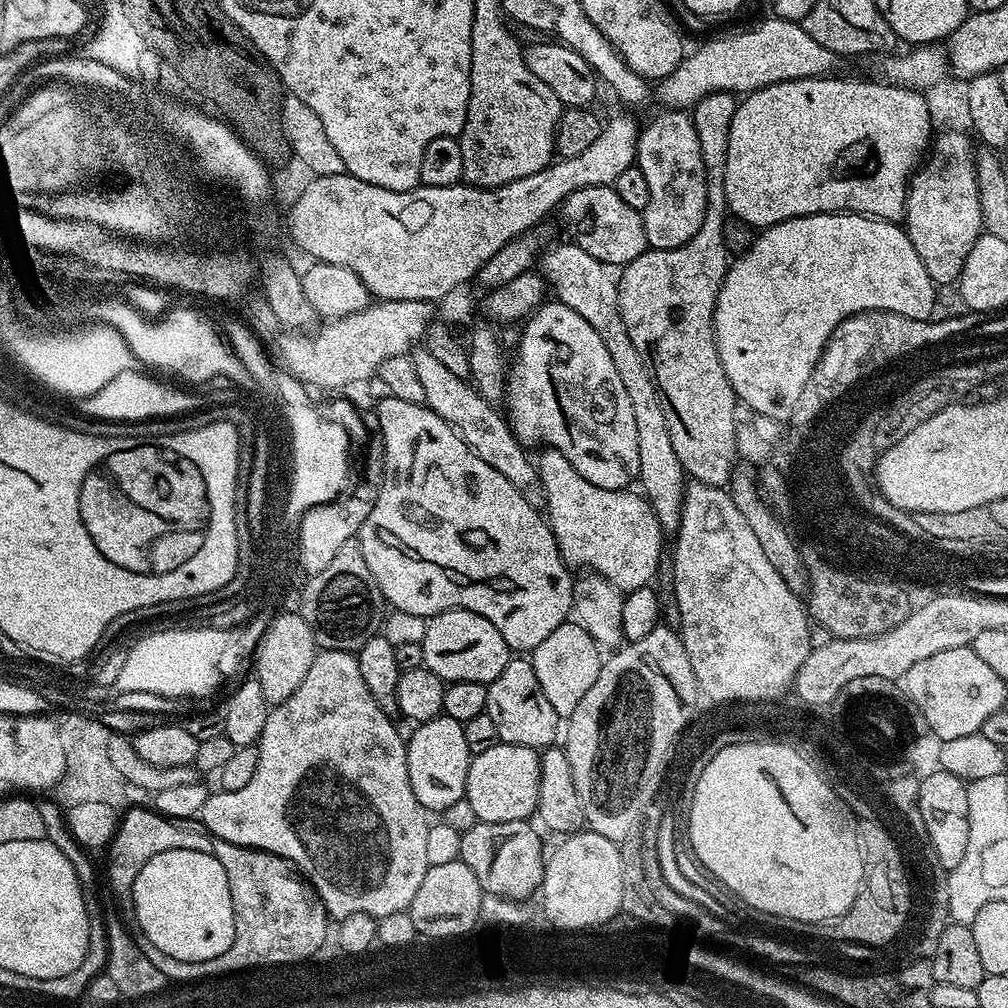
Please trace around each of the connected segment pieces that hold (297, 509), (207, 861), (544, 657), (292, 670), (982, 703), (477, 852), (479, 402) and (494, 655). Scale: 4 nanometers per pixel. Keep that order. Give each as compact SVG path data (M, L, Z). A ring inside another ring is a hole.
M288 372L278 374L278 384L288 410L292 438L296 440L296 478L289 485L292 502L286 512L290 526L296 524L298 514L305 514L316 505L337 499L348 476L348 448L350 440L347 430L338 422L322 416L311 404L307 387Z
M174 849L149 859L134 879L130 902L136 915L135 927L164 955L182 963L202 963L215 960L234 942L234 909L231 905L230 884L222 864L212 853L198 850Z
M574 620L565 621L565 624L558 626L545 641L532 650L530 659L540 689L550 699L550 706L562 720L567 720L578 708L583 695L594 686L603 664L602 652L596 640L590 638L590 634Z
M299 612L273 615L265 632L261 634L261 640L257 642L254 653L254 664L256 662L254 679L258 686L262 686L262 694L268 705L275 706L286 702L286 698L290 698L290 694L298 690L302 678L306 678L306 673L310 671L310 662L314 662L317 651L314 634Z
M970 646L942 650L938 654L930 654L930 658L922 658L922 662L910 666L910 670L903 676L902 687L914 706L918 706L918 710L926 718L930 733L941 742L979 733L986 718L995 711L1003 709L1006 704L1004 702L1005 680L998 674L994 674L994 670L990 670L990 666L986 666L986 662L982 662L982 658L978 658L978 654L974 654Z
M528 820L477 822L470 830L460 833L459 859L474 872L485 893L520 902L525 899L523 896L532 891L535 893L541 887L546 850L544 852L539 834L530 825Z
M417 347L411 353L414 368L421 380L425 407L434 410L439 417L455 428L464 441L488 466L502 474L515 488L528 492L539 485L539 469L527 458L525 447L513 435L507 419L496 410L493 403L484 399L479 391L463 377L451 373L430 354L427 347Z
M452 608L431 617L424 635L424 667L438 674L445 682L465 680L466 682L490 683L502 670L506 670L510 659L508 643L478 614L465 608Z

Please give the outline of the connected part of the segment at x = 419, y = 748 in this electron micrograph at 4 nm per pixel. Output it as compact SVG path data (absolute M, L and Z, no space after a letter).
M443 714L433 720L417 723L412 737L407 737L410 786L414 786L414 798L422 802L429 813L442 814L445 809L465 799L466 778L472 765L472 751L466 746L464 726Z

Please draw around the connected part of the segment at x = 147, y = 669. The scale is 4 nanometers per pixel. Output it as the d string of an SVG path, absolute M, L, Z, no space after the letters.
M168 626L165 632L152 632L144 636L132 649L124 652L125 661L119 671L115 691L149 692L152 696L208 696L217 691L221 683L216 681L216 660L220 660L220 652L224 652L224 644L228 644L228 636L224 636L224 626Z

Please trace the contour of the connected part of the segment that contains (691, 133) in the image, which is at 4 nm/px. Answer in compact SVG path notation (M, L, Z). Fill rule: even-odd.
M663 110L648 125L640 128L640 136L636 140L635 167L642 170L647 184L650 186L650 202L646 202L642 213L644 229L649 249L677 248L694 234L698 234L698 226L702 226L702 218L708 209L706 194L706 166L702 160L702 146L698 144L698 130L694 130L691 115L684 110Z

